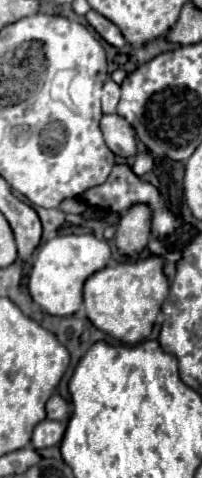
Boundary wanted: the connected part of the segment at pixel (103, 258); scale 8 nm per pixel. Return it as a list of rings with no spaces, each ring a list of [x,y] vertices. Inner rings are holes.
[[[69,234],[69,236],[55,236],[45,242],[31,266],[29,274],[29,294],[35,304],[39,304],[51,316],[71,316],[83,304],[83,284],[85,280],[105,268],[111,260],[111,248],[105,240],[95,238],[93,234]]]

